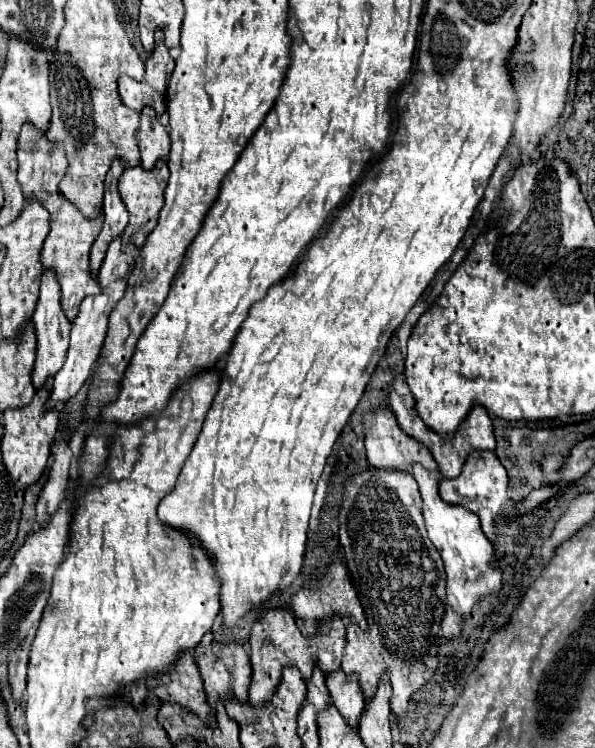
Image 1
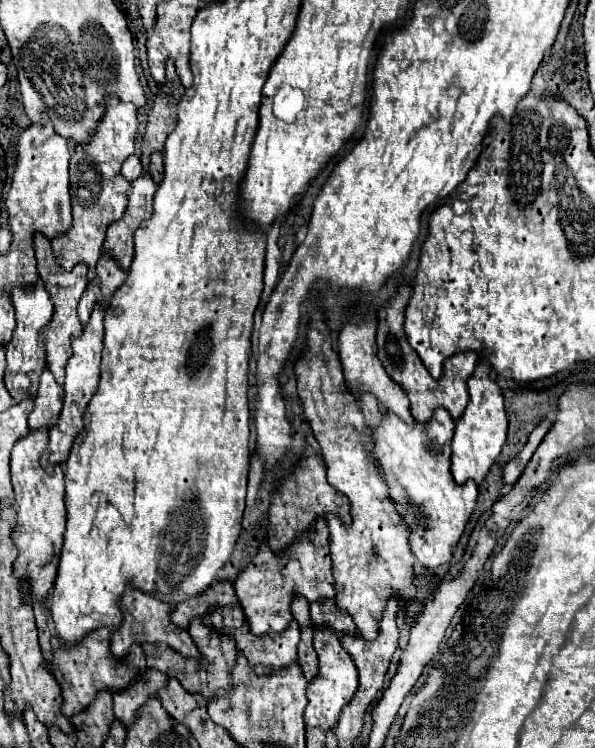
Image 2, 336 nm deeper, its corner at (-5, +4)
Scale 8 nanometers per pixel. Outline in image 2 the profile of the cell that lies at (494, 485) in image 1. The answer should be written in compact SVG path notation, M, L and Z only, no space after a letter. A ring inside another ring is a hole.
M479 362L479 368L473 372L469 384L469 404L465 414L457 420L455 436L451 442L451 474L457 484L465 484L467 480L475 480L481 484L489 474L489 468L501 454L501 448L507 438L507 416L503 408L503 394L497 382L491 378L491 368L487 362Z

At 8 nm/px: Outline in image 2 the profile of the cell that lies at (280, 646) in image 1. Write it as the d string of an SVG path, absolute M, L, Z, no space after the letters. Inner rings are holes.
M319 518L307 534L303 534L297 544L289 546L279 556L271 552L267 544L261 546L259 554L253 558L239 578L235 580L235 592L239 604L247 616L253 634L279 634L291 622L291 602L295 596L303 596L309 602L333 600L335 598L335 578L331 574L331 554L329 554L329 528L325 518Z

